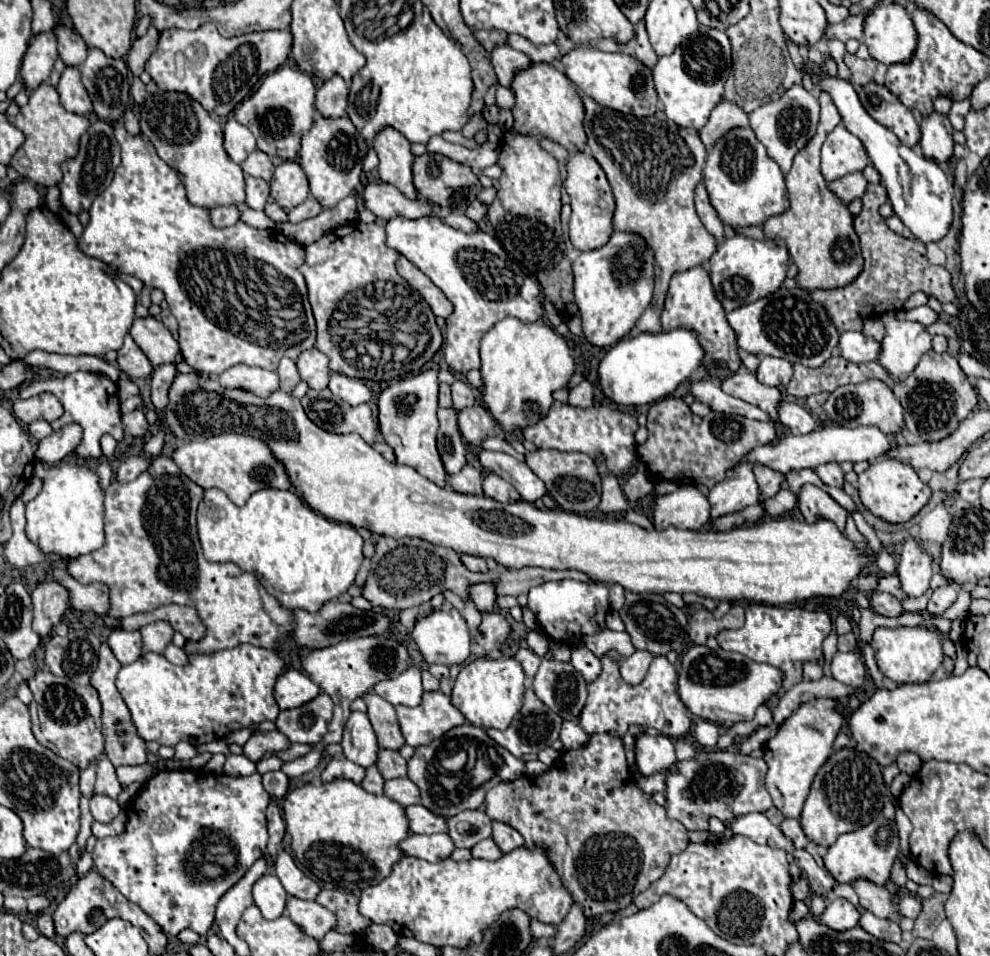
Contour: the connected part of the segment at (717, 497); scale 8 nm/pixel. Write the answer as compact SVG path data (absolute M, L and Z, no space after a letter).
M739 465L727 471L727 477L707 493L707 499L711 503L711 521L755 505L759 501L759 487L751 465Z

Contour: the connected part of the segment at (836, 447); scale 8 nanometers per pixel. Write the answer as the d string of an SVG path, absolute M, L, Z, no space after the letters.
M827 423L825 427L807 433L807 435L785 435L783 439L779 439L779 443L773 445L761 445L755 447L753 451L749 451L741 463L765 463L765 467L773 467L773 471L781 471L781 475L789 473L789 471L801 471L801 469L817 469L823 463L841 463L841 461L873 461L879 459L881 455L887 453L889 447L893 445L901 445L905 443L903 435L885 435L881 433L877 427L857 427L857 429L845 429L839 425L831 425Z

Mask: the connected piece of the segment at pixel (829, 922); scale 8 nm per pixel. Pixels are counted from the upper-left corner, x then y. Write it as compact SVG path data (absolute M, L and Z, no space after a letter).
M835 897L833 901L829 901L819 921L825 923L827 927L833 927L833 931L847 931L857 925L859 917L861 917L859 911L847 899Z

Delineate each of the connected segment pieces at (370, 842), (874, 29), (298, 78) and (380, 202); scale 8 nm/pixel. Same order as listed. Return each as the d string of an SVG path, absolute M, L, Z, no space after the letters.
M347 779L325 785L307 783L289 791L283 801L283 815L297 861L317 879L355 895L391 873L393 863L401 859L397 845L409 835L405 811L399 803L385 795L367 793Z
M881 3L873 7L865 19L863 43L869 47L871 57L883 65L909 63L909 59L913 57L913 51L917 49L917 31L901 3Z
M285 65L265 77L261 87L235 109L235 119L245 125L257 139L257 149L269 157L295 159L301 135L305 135L315 117L315 83L313 79L293 65Z
M367 183L363 189L363 203L381 221L389 221L395 215L417 219L431 215L431 203L425 199L411 201L397 187L389 183Z

